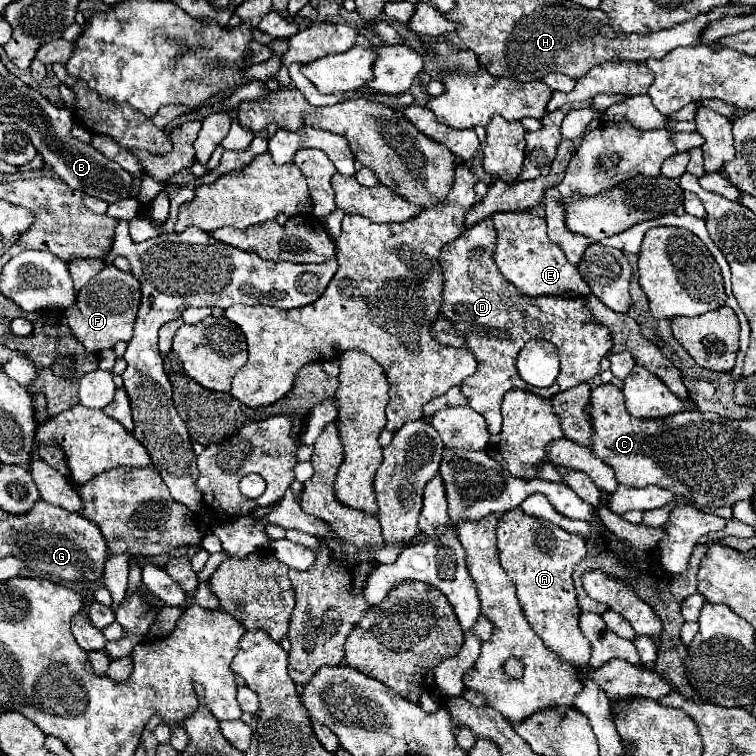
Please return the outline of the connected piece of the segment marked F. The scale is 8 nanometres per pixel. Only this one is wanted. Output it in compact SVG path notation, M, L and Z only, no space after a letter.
M105 266L77 292L77 302L65 310L65 316L73 336L85 346L85 350L89 354L99 354L103 350L111 350L119 340L131 340L139 302L141 290L133 274L121 272L115 266Z

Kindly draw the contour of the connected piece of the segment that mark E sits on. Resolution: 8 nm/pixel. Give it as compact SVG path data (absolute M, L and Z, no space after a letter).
M497 212L491 216L497 230L497 250L495 262L501 274L529 296L561 296L579 298L587 296L591 290L579 276L577 268L565 260L565 254L557 250L547 238L545 218L531 212Z

